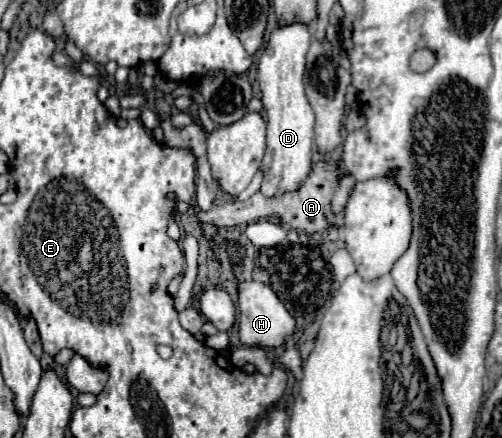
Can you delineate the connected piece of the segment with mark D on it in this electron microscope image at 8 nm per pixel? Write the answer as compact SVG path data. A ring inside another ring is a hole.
M278 24L266 40L268 46L264 46L260 52L258 84L262 90L262 104L268 118L266 154L262 160L264 180L260 188L264 196L274 196L298 188L304 182L304 176L308 176L310 172L314 146L314 112L304 94L303 82L310 40L312 34L308 24Z

